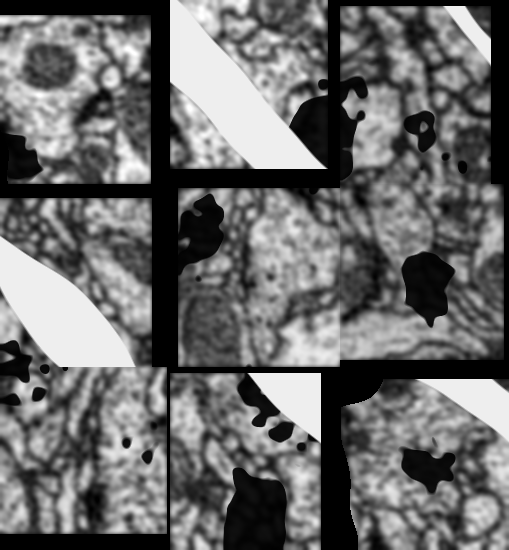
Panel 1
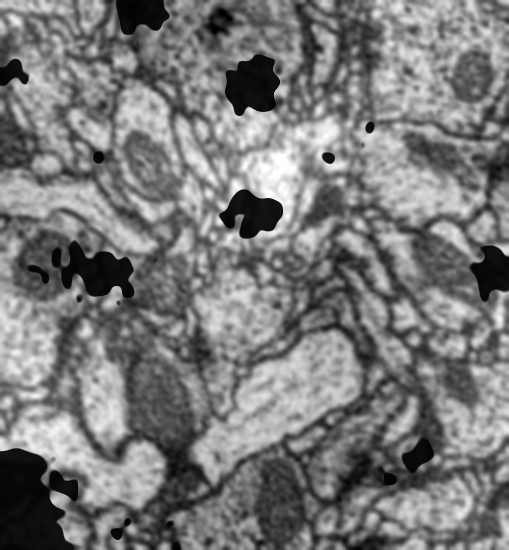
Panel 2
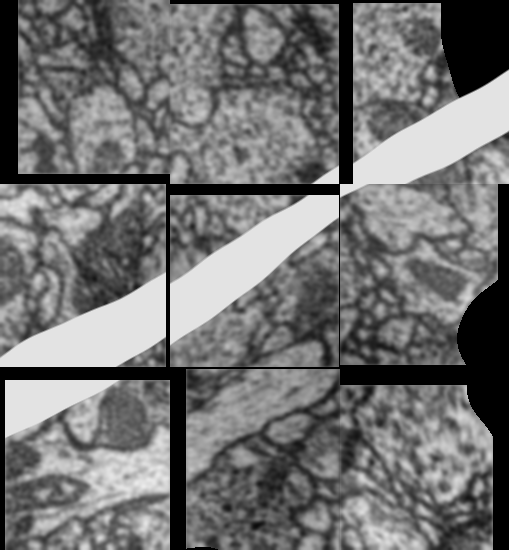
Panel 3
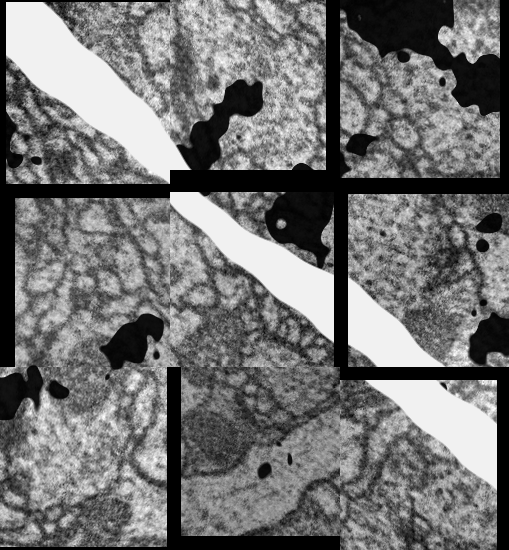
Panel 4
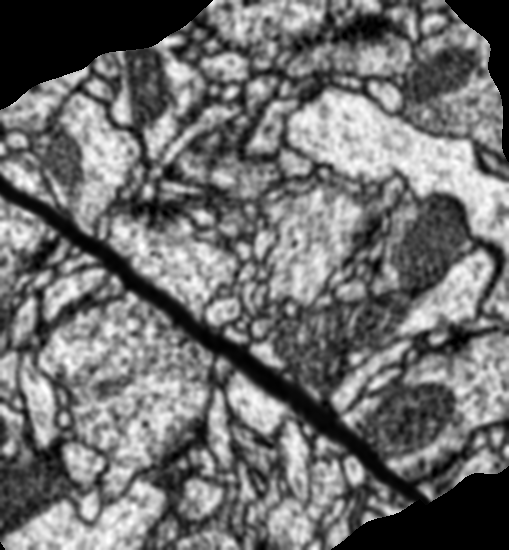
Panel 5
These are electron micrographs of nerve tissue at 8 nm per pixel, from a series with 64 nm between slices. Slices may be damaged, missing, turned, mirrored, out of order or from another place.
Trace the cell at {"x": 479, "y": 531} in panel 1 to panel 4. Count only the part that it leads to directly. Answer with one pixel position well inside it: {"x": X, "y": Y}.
{"x": 161, "y": 38}

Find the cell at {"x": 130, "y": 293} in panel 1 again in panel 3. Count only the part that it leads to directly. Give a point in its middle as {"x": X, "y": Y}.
{"x": 398, "y": 191}

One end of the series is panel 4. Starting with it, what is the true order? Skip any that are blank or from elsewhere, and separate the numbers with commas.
4, 3, 5, 2, 1

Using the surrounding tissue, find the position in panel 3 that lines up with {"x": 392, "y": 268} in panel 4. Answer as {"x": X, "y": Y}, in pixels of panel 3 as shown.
{"x": 259, "y": 179}

